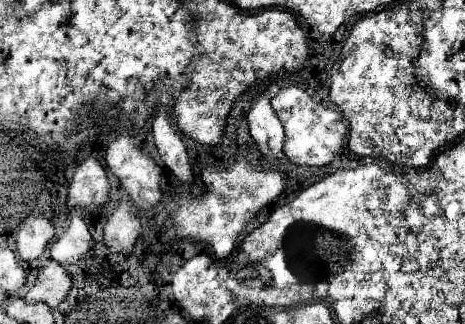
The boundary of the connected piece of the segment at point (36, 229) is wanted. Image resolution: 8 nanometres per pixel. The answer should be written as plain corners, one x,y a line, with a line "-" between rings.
41,216
25,218
17,230
19,258
27,262
37,260
43,254
47,242
53,238
53,234
55,230
47,218
41,218

